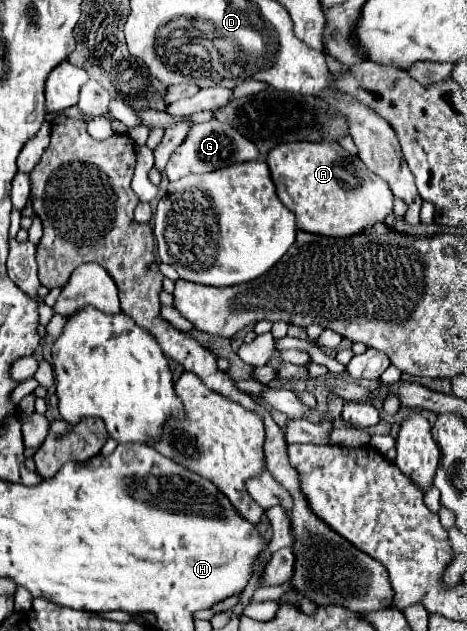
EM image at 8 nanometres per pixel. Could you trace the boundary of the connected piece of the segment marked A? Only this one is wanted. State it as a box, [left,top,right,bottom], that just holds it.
[266,141,394,237]

